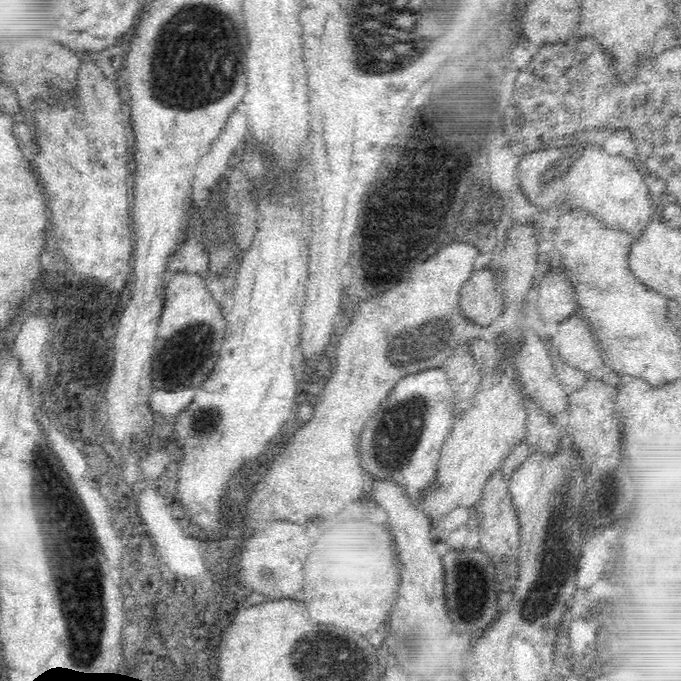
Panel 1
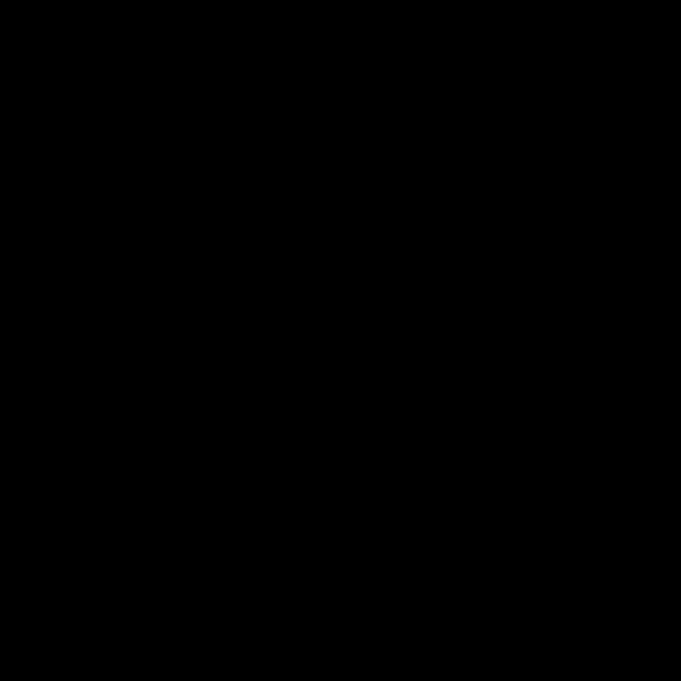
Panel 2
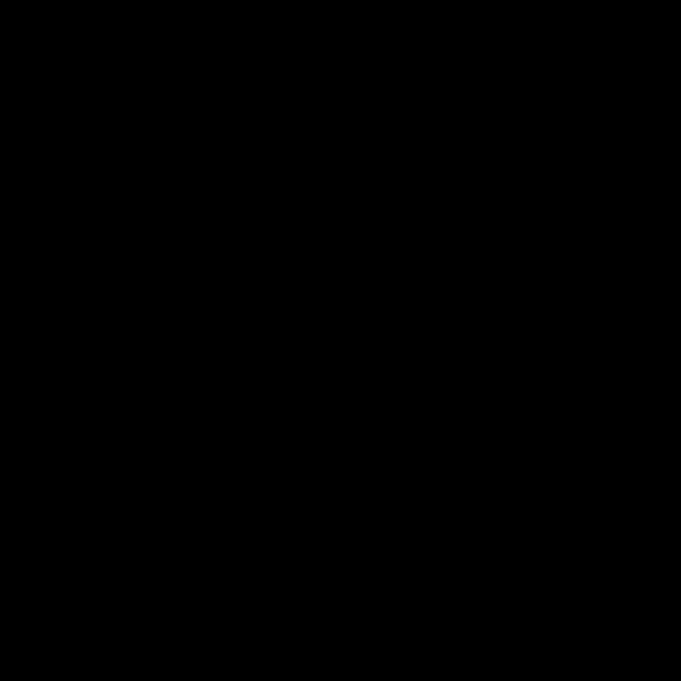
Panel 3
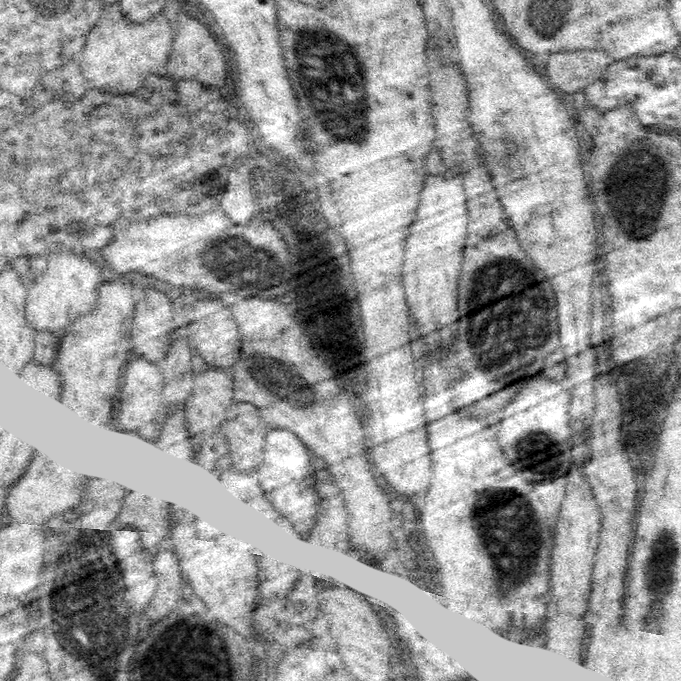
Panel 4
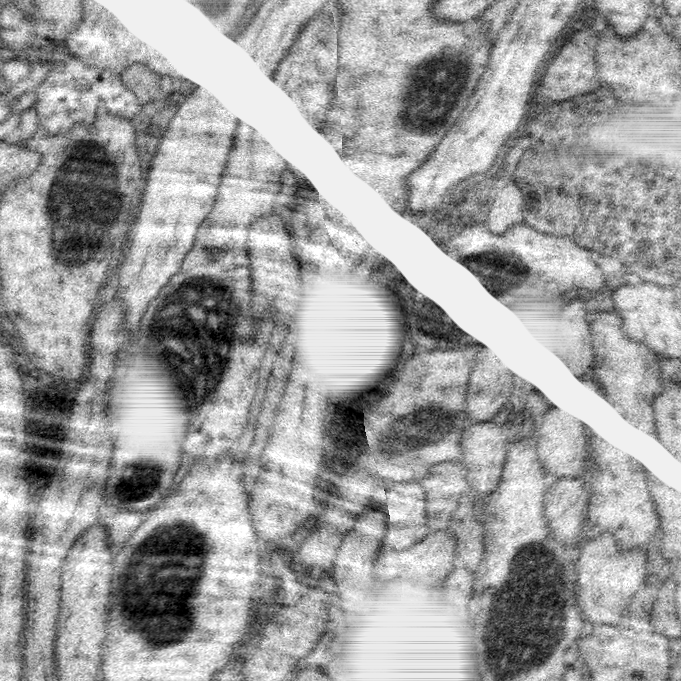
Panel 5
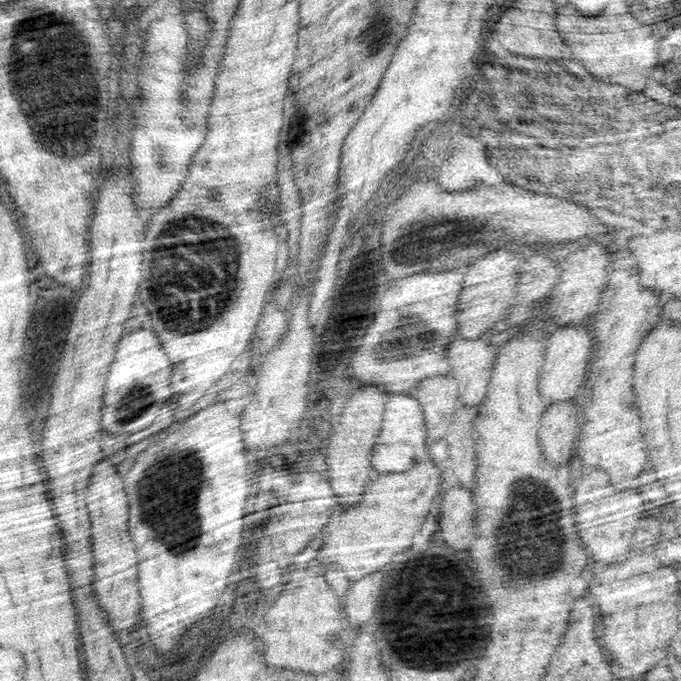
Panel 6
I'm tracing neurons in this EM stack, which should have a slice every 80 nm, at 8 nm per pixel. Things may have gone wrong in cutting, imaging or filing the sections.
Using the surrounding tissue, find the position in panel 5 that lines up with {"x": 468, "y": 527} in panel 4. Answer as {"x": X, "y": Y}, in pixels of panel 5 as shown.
{"x": 211, "y": 553}

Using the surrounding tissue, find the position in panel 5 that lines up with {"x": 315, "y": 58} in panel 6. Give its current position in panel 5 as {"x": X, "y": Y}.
{"x": 356, "y": 100}

